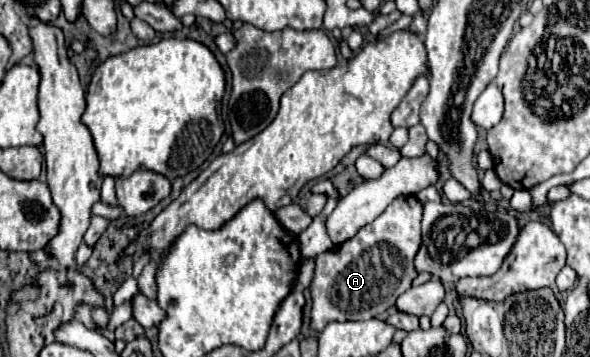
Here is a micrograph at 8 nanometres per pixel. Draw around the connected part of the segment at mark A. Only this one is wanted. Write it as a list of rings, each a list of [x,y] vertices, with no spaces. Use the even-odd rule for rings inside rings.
[[[399,196],[385,208],[381,216],[377,216],[371,224],[361,228],[353,238],[345,240],[337,246],[337,250],[327,250],[315,258],[315,274],[311,280],[311,330],[321,332],[329,322],[345,322],[345,320],[371,320],[391,308],[405,290],[411,288],[413,278],[417,276],[413,268],[413,258],[421,244],[421,212],[423,206],[415,196]]]

